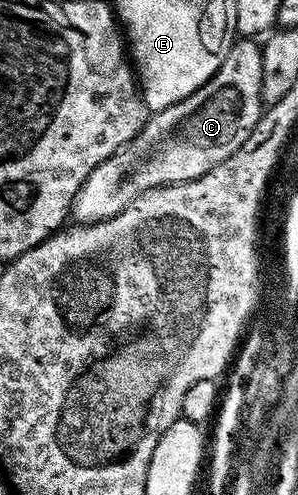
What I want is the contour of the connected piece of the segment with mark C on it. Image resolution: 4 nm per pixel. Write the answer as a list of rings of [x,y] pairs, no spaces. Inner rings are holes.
[[[251,39],[236,40],[219,70],[204,85],[197,87],[193,95],[173,103],[173,107],[151,113],[138,135],[109,155],[109,159],[85,179],[71,204],[70,220],[80,225],[108,221],[125,211],[125,207],[145,191],[192,181],[213,171],[217,163],[225,163],[225,159],[249,139],[265,112],[261,99],[263,50],[254,44],[256,42]]]

